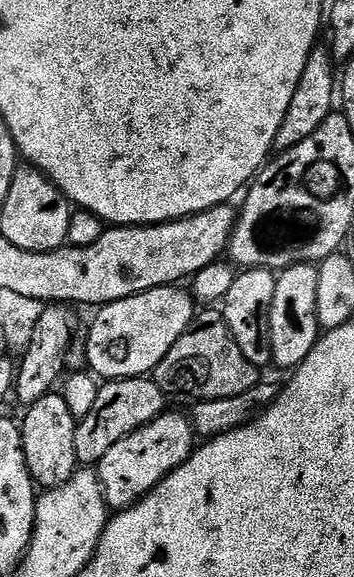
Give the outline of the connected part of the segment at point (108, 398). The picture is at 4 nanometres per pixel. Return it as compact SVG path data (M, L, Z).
M154 379L112 380L104 383L97 394L97 402L85 418L75 426L75 459L80 465L95 466L121 438L133 434L149 422L162 416L168 407L168 397L155 385Z

